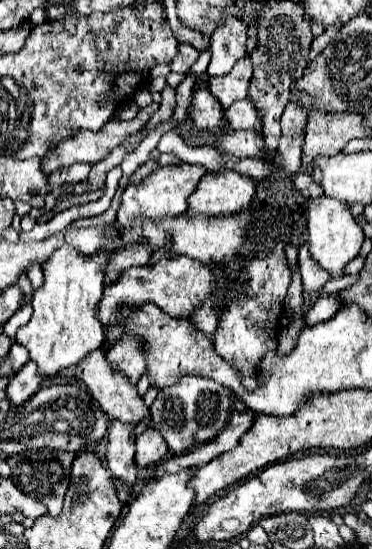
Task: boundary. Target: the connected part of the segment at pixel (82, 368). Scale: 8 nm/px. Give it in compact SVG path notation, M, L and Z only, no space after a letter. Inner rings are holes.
M105 348L93 350L77 366L61 370L59 376L69 376L69 378L75 378L75 380L83 382L89 388L89 392L93 394L93 400L97 400L99 408L113 420L119 418L121 422L141 422L143 418L149 416L149 408L145 406L143 398L137 394L135 384L129 378L125 378L125 374L119 374L117 370L113 370L113 366L107 360Z

